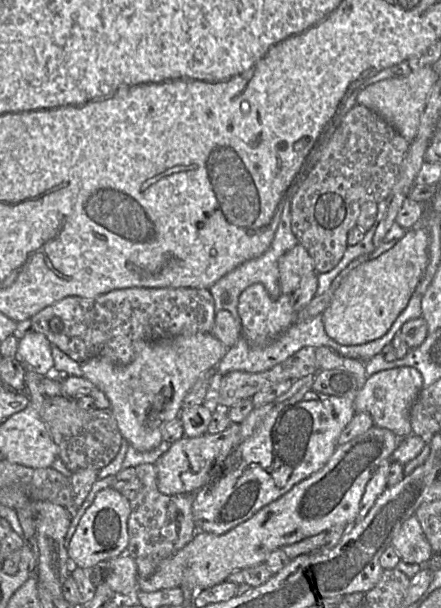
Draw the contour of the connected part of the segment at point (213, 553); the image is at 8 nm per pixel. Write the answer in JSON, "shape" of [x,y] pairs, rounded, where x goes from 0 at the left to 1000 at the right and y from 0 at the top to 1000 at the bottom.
{"shape":[[[846,701],[791,727],[766,732],[744,760],[726,773],[669,796],[628,822],[596,832],[562,855],[499,880],[444,873],[435,888],[410,905],[370,921],[345,946],[315,949],[315,970],[351,974],[395,965],[413,965],[413,969],[422,965],[440,972],[463,969],[512,954],[531,939],[546,939],[599,926],[610,911],[630,901],[678,891],[732,873],[746,873],[762,863],[800,862],[814,855],[812,845],[830,798],[862,763],[871,757],[887,755],[909,720],[882,706]]]}

